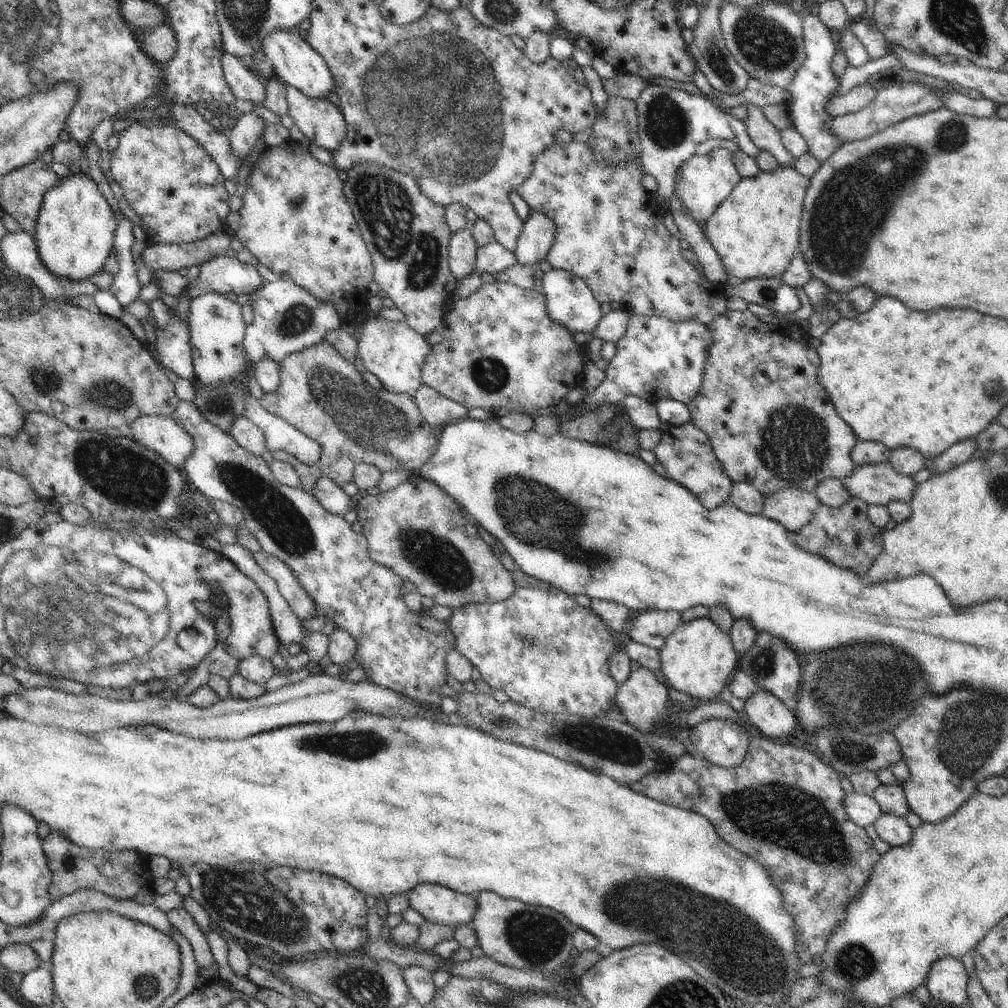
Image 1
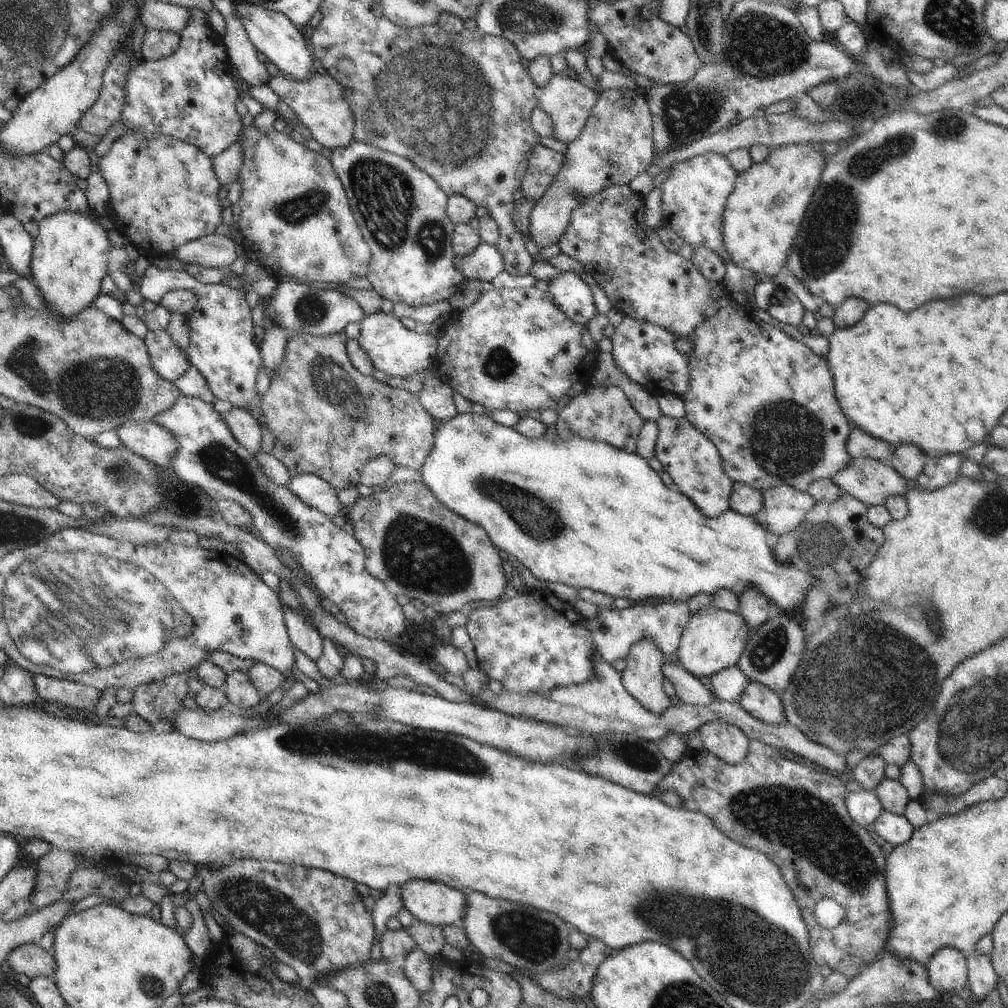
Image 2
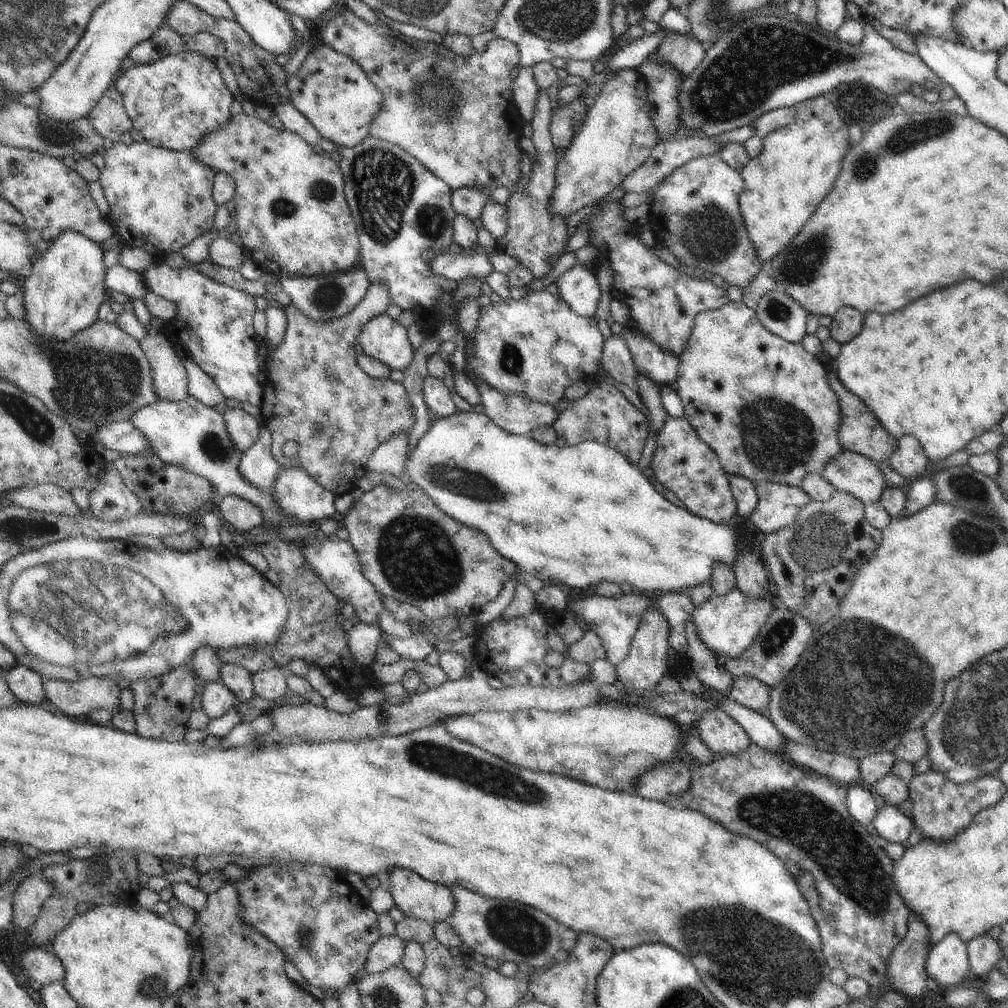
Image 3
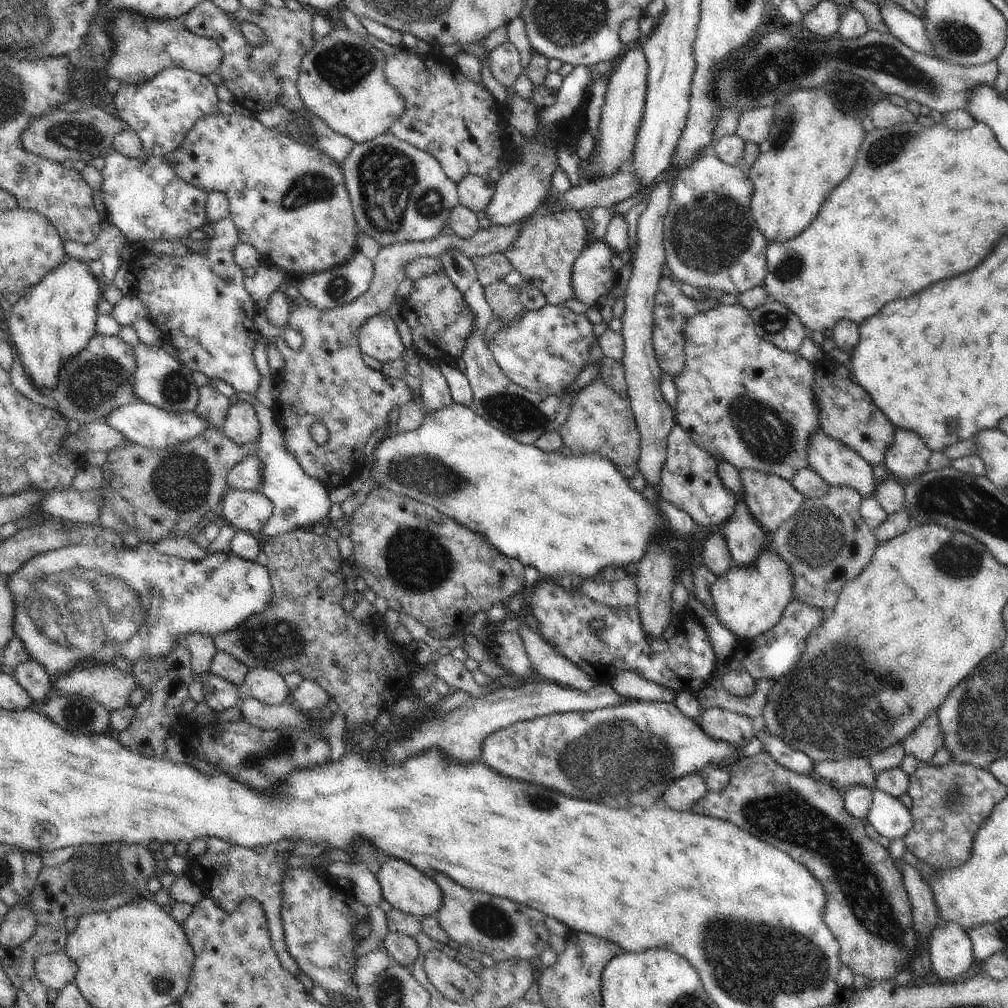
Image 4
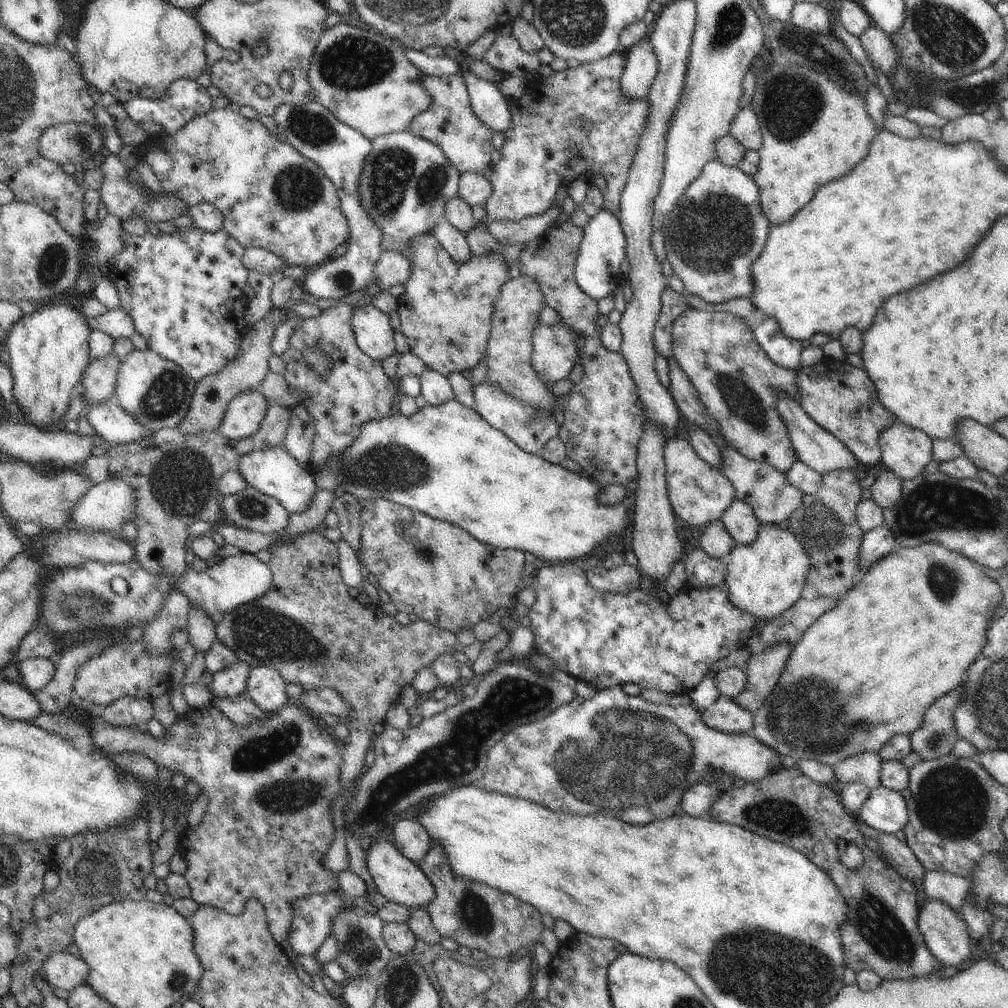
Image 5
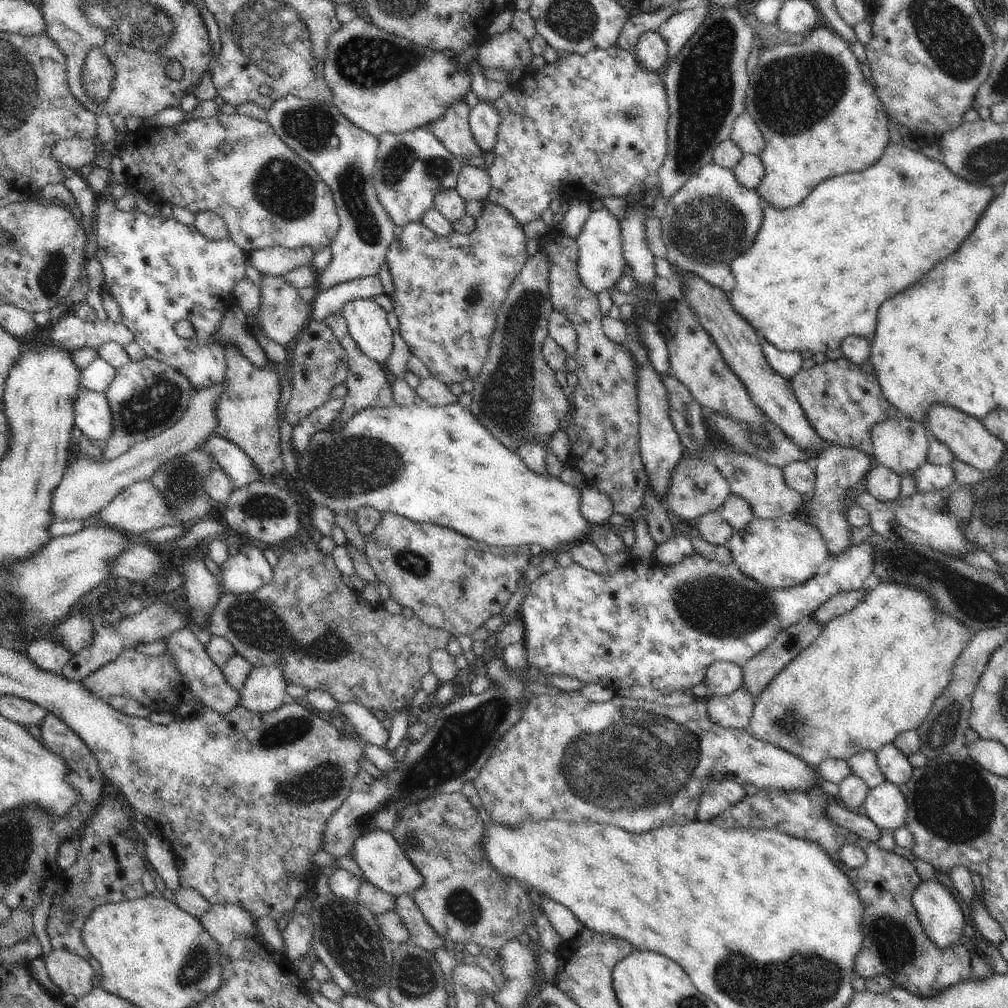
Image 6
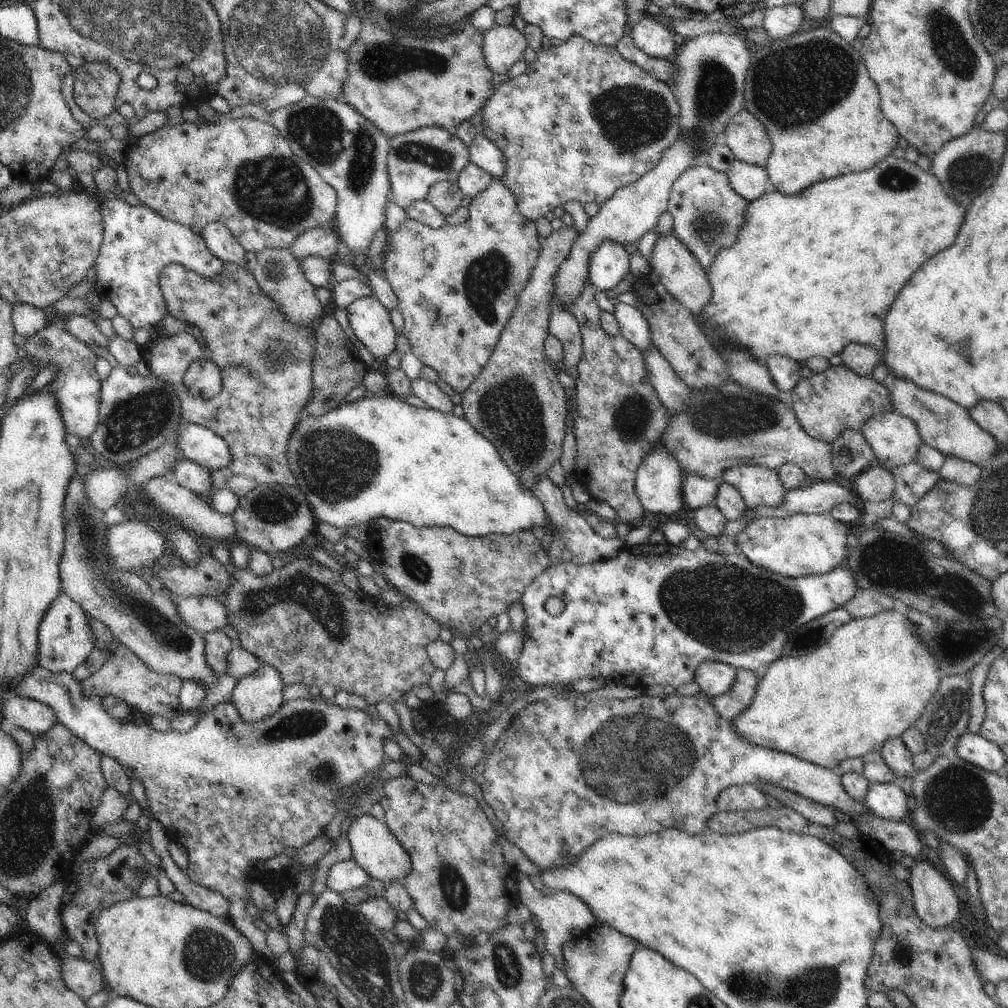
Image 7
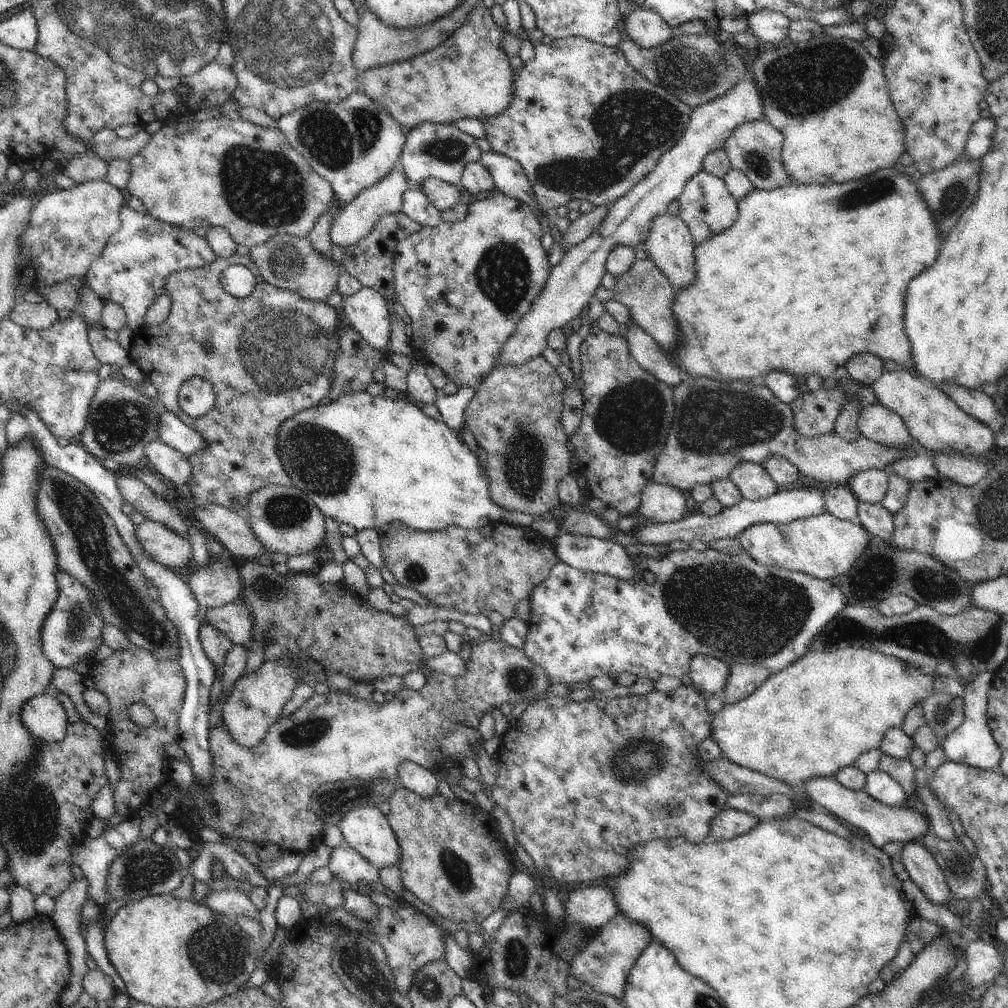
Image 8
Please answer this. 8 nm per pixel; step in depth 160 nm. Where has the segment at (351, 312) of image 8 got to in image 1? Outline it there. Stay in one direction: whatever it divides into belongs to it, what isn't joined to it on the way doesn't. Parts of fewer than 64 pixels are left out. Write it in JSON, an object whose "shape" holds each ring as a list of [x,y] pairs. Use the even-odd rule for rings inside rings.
{"shape":[[[367,317],[359,338],[358,356],[390,392],[413,395],[420,388],[421,372],[431,344],[425,336],[412,330],[405,321],[394,322],[384,317]]]}

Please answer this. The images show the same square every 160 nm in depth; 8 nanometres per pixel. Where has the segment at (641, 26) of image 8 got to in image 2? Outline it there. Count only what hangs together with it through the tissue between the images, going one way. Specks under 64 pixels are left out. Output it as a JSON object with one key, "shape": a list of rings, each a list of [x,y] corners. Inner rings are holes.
{"shape":[[[643,87],[608,89],[597,95],[596,104],[592,107],[580,136],[568,143],[561,169],[556,173],[544,196],[532,209],[530,238],[538,246],[553,250],[557,240],[564,234],[569,225],[571,212],[581,205],[582,199],[593,197],[614,185],[628,185],[636,176],[646,172],[655,155],[655,142],[652,133],[653,120],[647,101],[647,91]]]}

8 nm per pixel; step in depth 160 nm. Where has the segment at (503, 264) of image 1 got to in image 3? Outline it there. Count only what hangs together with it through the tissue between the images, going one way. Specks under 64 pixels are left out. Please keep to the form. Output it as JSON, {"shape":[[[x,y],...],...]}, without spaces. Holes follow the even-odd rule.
{"shape":[[[478,250],[472,255],[446,253],[434,257],[429,262],[429,271],[433,275],[449,281],[461,281],[470,275],[484,281],[496,268],[495,261],[484,250]]]}

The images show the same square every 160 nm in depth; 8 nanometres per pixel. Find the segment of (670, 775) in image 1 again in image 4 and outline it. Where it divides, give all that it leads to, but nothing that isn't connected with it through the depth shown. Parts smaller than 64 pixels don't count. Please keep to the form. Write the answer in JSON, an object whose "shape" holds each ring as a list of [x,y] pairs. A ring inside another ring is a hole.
{"shape":[[[766,751],[758,753],[757,755],[752,755],[751,757],[744,757],[736,760],[734,764],[729,766],[728,771],[731,774],[728,785],[718,792],[708,791],[698,802],[696,802],[696,804],[694,804],[694,806],[692,806],[691,811],[706,817],[722,818],[734,822],[734,824],[740,826],[742,830],[760,836],[762,840],[770,842],[770,844],[776,846],[776,848],[782,848],[786,854],[790,854],[796,862],[800,862],[800,864],[804,865],[812,873],[812,876],[822,884],[826,893],[825,897],[827,901],[823,919],[838,941],[839,959],[842,964],[845,964],[852,970],[854,975],[864,975],[870,978],[873,983],[877,983],[894,979],[896,974],[900,974],[902,970],[908,968],[907,965],[915,958],[915,955],[919,954],[918,951],[915,951],[915,949],[919,948],[919,936],[913,925],[911,900],[904,886],[903,876],[900,870],[898,870],[894,859],[890,856],[890,851],[868,837],[865,828],[866,822],[852,816],[845,809],[843,795],[840,795],[837,787],[831,782],[821,780],[814,775],[801,775],[797,772],[785,769],[784,766],[776,762],[776,760],[772,758],[772,755],[768,754]]]}

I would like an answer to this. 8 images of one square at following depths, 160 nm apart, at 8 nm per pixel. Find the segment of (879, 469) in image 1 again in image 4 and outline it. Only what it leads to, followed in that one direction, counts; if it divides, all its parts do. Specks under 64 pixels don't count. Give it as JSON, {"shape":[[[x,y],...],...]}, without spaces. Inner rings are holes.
{"shape":[[[820,428],[813,432],[812,439],[808,437],[805,450],[807,451],[809,466],[813,467],[830,486],[838,485],[855,488],[863,498],[874,494],[878,483],[874,480],[874,467],[847,444],[829,437]]]}

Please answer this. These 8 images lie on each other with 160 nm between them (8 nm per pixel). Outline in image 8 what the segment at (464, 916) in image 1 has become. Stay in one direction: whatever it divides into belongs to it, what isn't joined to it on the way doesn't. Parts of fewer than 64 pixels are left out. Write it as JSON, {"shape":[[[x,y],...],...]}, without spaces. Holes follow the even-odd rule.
{"shape":[[[364,806],[344,816],[337,825],[344,835],[344,843],[380,870],[398,865],[400,844],[387,816],[377,806]]]}

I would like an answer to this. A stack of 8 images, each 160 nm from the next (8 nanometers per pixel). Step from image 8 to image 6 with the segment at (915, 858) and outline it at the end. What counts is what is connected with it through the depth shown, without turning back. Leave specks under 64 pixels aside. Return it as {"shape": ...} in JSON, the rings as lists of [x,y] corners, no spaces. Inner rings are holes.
{"shape":[[[938,879],[921,881],[913,892],[913,905],[928,938],[941,949],[960,943],[965,916],[960,904]]]}

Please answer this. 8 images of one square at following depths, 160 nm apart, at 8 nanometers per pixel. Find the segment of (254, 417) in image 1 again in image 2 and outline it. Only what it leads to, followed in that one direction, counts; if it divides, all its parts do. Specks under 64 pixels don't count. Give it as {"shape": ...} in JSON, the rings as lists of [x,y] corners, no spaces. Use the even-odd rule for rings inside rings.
{"shape":[[[149,265],[141,276],[139,285],[137,296],[141,299],[151,300],[157,305],[160,299],[168,294],[168,291],[191,290],[192,294],[196,295],[196,304],[186,316],[190,333],[190,343],[187,348],[190,364],[194,365],[206,377],[208,386],[216,398],[227,400],[234,407],[241,409],[245,409],[245,406],[249,404],[251,409],[247,411],[252,413],[256,420],[266,423],[261,414],[261,397],[256,393],[255,387],[256,376],[258,376],[261,366],[261,350],[259,344],[254,341],[252,333],[254,326],[251,317],[253,297],[250,297],[244,289],[237,289],[226,283],[201,283],[197,278],[192,278],[185,270],[161,269],[153,265]]]}

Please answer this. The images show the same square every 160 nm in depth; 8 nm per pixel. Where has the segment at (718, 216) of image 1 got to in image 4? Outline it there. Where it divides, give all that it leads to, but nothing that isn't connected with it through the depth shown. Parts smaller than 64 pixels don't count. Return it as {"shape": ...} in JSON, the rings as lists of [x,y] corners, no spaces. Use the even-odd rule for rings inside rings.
{"shape":[[[812,87],[802,89],[794,89],[791,93],[788,93],[785,97],[778,99],[772,106],[772,110],[775,112],[772,126],[769,128],[768,136],[764,139],[764,142],[759,144],[760,152],[756,162],[749,168],[747,175],[754,185],[753,197],[751,200],[751,209],[756,224],[760,229],[760,232],[765,236],[768,242],[784,242],[785,240],[794,238],[800,231],[803,231],[812,222],[812,219],[818,214],[823,202],[828,198],[828,194],[834,190],[840,184],[844,178],[846,178],[855,165],[857,154],[862,144],[862,141],[866,138],[868,132],[862,127],[862,119],[853,117],[849,114],[844,114],[835,104],[832,99],[826,94],[826,91],[822,88]]]}

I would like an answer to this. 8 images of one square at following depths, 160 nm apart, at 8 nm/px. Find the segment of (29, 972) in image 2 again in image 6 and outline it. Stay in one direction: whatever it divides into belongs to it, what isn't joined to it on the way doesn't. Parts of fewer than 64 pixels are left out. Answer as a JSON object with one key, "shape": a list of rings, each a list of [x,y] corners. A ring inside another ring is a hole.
{"shape":[[[53,949],[43,961],[50,980],[62,994],[74,994],[79,998],[86,996],[94,988],[94,968],[80,955]]]}

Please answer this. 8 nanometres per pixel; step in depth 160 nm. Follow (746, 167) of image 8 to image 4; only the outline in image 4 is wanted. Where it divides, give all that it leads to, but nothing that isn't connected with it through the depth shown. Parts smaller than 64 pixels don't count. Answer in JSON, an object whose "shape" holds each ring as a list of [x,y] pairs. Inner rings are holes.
{"shape":[[[752,107],[742,111],[735,133],[744,141],[759,145],[768,136],[775,112],[772,107]]]}

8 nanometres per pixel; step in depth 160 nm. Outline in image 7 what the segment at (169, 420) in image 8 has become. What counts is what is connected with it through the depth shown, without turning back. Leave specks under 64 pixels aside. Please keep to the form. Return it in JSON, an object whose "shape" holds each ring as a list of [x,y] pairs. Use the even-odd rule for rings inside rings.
{"shape":[[[182,421],[176,428],[178,448],[184,459],[189,459],[212,471],[230,468],[232,452],[224,438],[195,423]]]}

